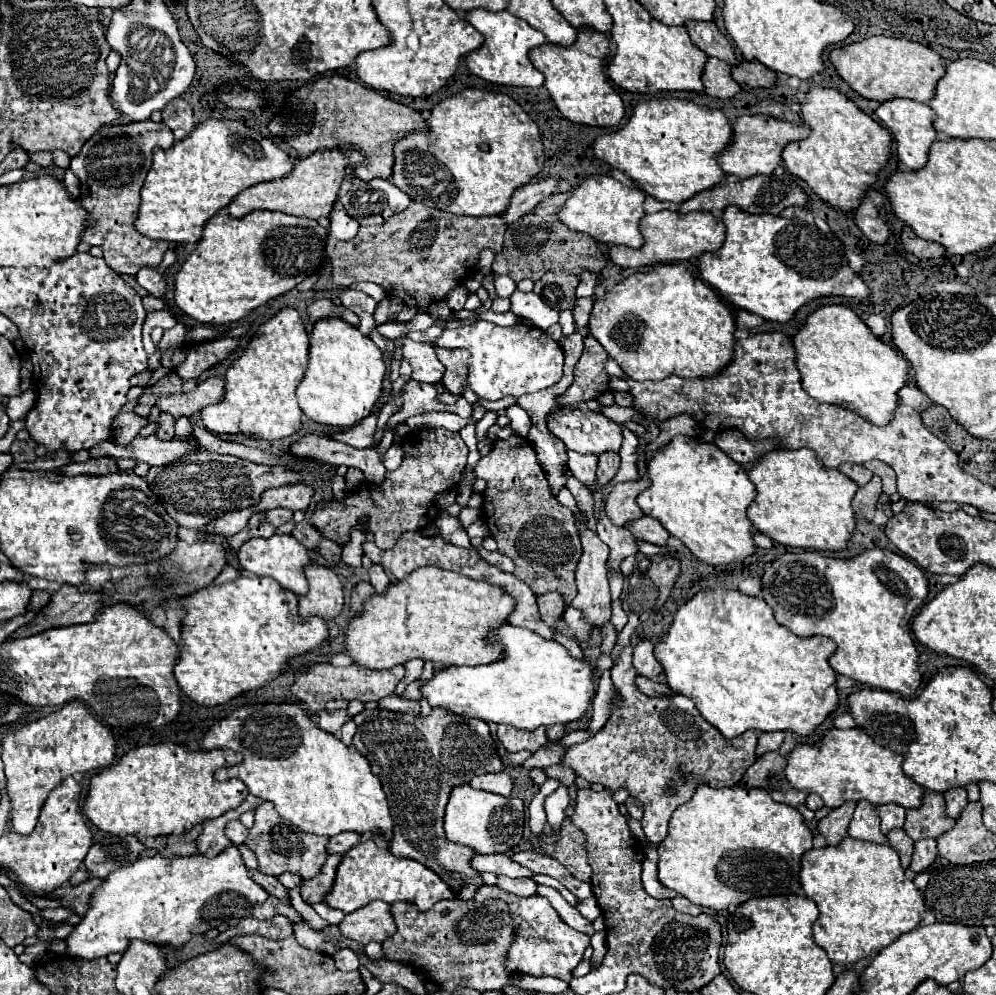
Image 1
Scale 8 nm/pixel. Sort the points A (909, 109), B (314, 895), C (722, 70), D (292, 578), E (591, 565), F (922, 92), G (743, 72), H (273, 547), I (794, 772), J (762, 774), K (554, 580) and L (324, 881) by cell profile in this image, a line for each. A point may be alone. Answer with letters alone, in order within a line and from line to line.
A
B L
C
D H
E
F
G
I
J
K

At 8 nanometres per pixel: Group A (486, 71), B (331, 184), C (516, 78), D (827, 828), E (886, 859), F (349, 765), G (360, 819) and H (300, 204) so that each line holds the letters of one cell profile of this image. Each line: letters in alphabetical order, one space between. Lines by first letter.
A C
B H
D
E
F G

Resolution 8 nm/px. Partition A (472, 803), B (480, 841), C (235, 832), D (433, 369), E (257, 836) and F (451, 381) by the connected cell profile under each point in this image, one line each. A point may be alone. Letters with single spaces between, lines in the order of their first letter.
A B
C
D
E
F

